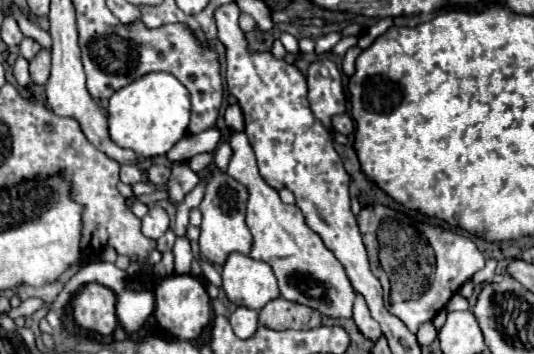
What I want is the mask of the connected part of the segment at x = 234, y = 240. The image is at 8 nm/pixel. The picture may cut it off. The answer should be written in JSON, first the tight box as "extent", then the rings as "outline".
{"extent":[198,170,252,264],"outline":[[[212,170],[210,182],[206,186],[206,194],[202,204],[198,206],[202,212],[202,224],[200,224],[200,254],[212,262],[212,264],[224,264],[226,258],[232,252],[250,254],[252,250],[252,234],[246,226],[246,200],[248,200],[248,188],[242,186],[238,180],[228,176],[226,172]]]}

